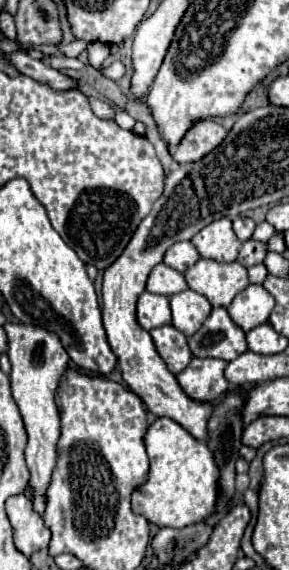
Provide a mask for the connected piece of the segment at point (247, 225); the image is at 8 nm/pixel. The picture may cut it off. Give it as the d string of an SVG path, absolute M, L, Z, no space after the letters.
M234 217L232 223L234 223L234 233L240 241L248 241L256 229L256 223L250 217Z

